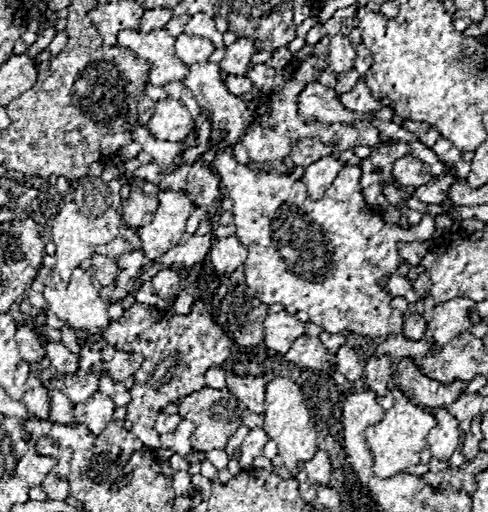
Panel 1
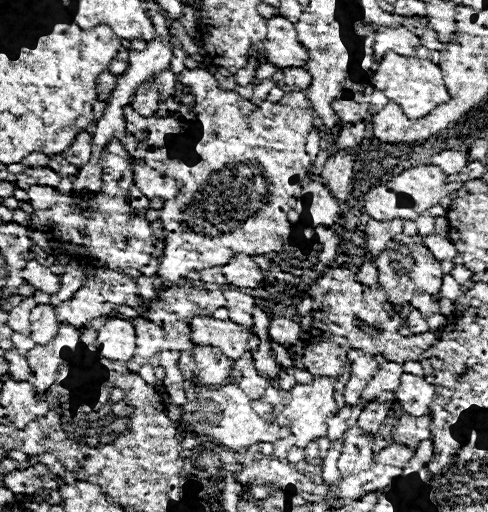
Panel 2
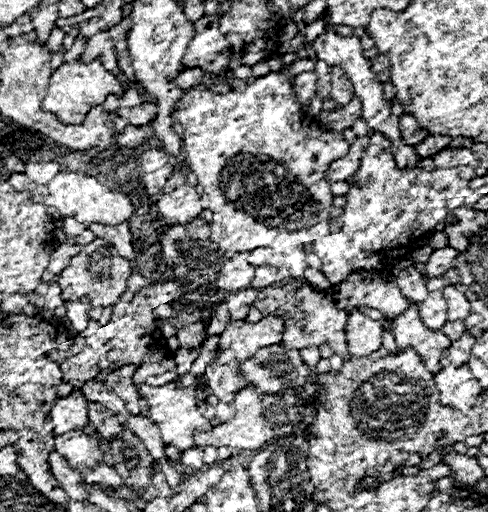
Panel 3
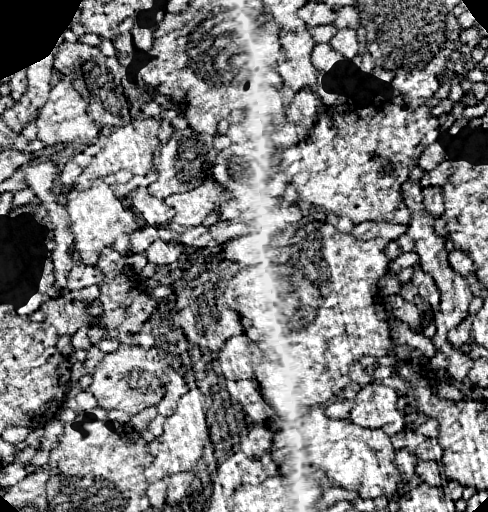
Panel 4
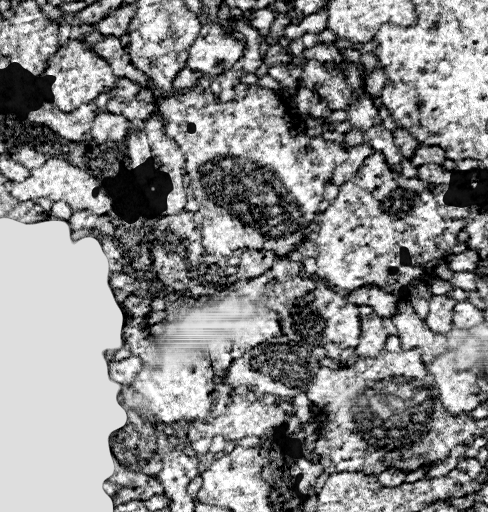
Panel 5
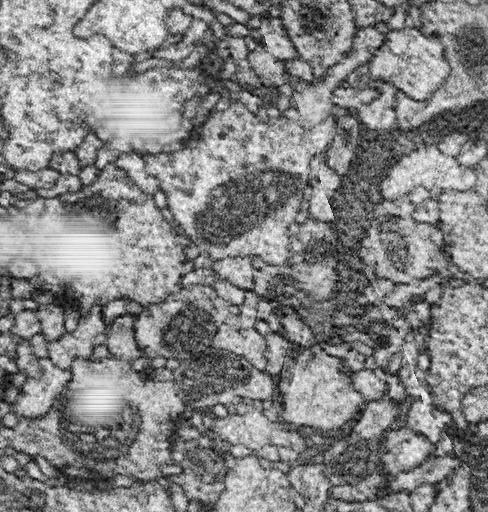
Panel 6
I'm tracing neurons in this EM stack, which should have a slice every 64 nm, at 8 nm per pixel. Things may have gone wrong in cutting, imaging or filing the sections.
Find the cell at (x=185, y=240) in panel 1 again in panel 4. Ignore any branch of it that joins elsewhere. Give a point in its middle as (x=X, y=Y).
(x=221, y=232)

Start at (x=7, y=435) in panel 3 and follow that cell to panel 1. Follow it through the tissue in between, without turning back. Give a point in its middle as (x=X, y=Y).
(x=57, y=490)

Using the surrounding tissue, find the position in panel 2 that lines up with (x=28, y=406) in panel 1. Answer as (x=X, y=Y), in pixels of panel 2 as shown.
(x=414, y=457)

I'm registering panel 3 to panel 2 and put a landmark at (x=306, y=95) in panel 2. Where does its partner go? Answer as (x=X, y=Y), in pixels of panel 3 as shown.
(x=183, y=95)

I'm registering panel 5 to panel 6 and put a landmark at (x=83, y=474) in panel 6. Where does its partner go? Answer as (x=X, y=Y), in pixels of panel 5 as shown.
(x=408, y=463)

